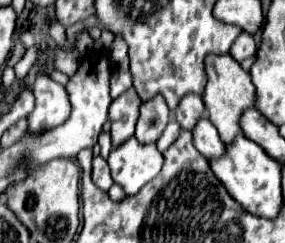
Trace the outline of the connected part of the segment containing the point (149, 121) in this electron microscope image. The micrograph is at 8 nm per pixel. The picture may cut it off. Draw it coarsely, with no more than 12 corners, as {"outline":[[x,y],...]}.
{"outline":[[156,94],[140,104],[136,140],[150,144],[170,120],[166,100]]}

